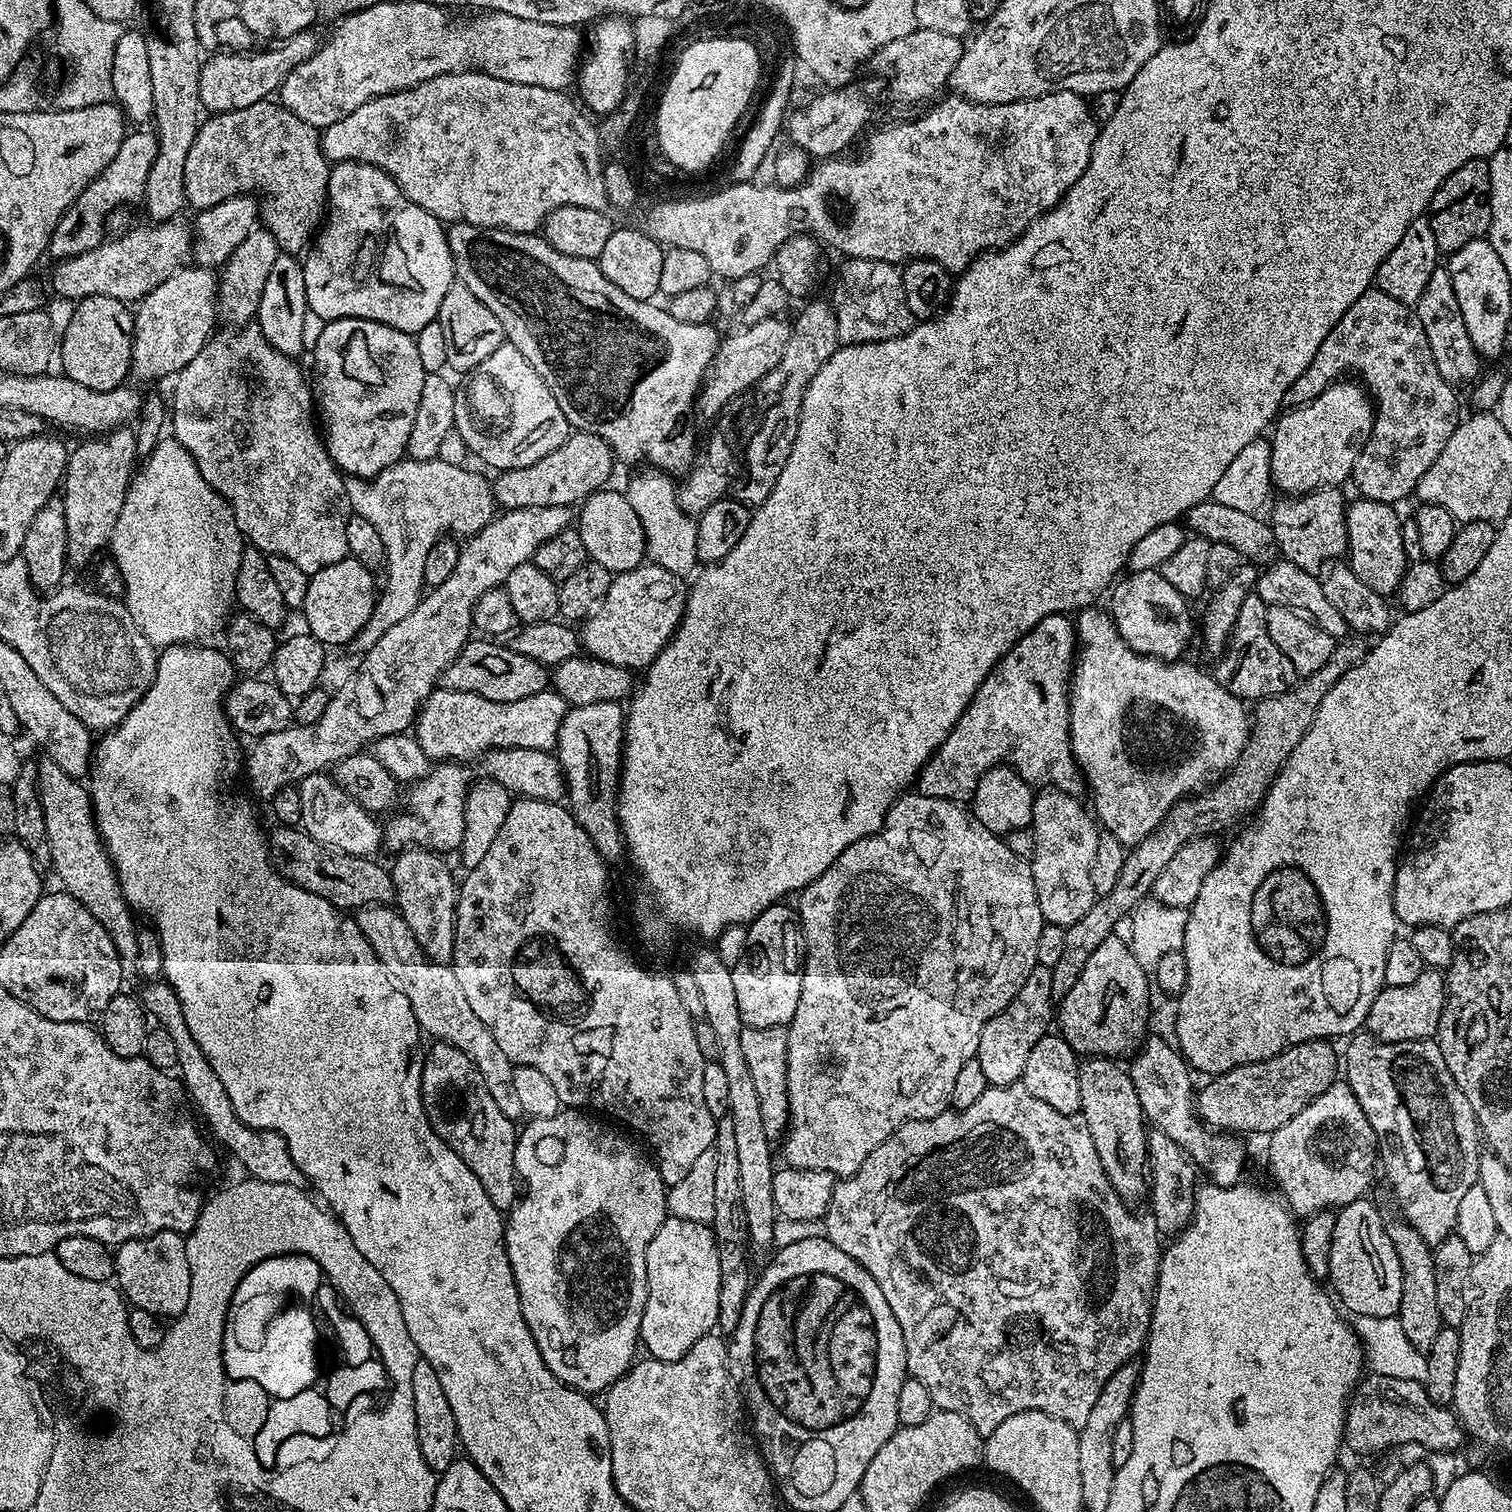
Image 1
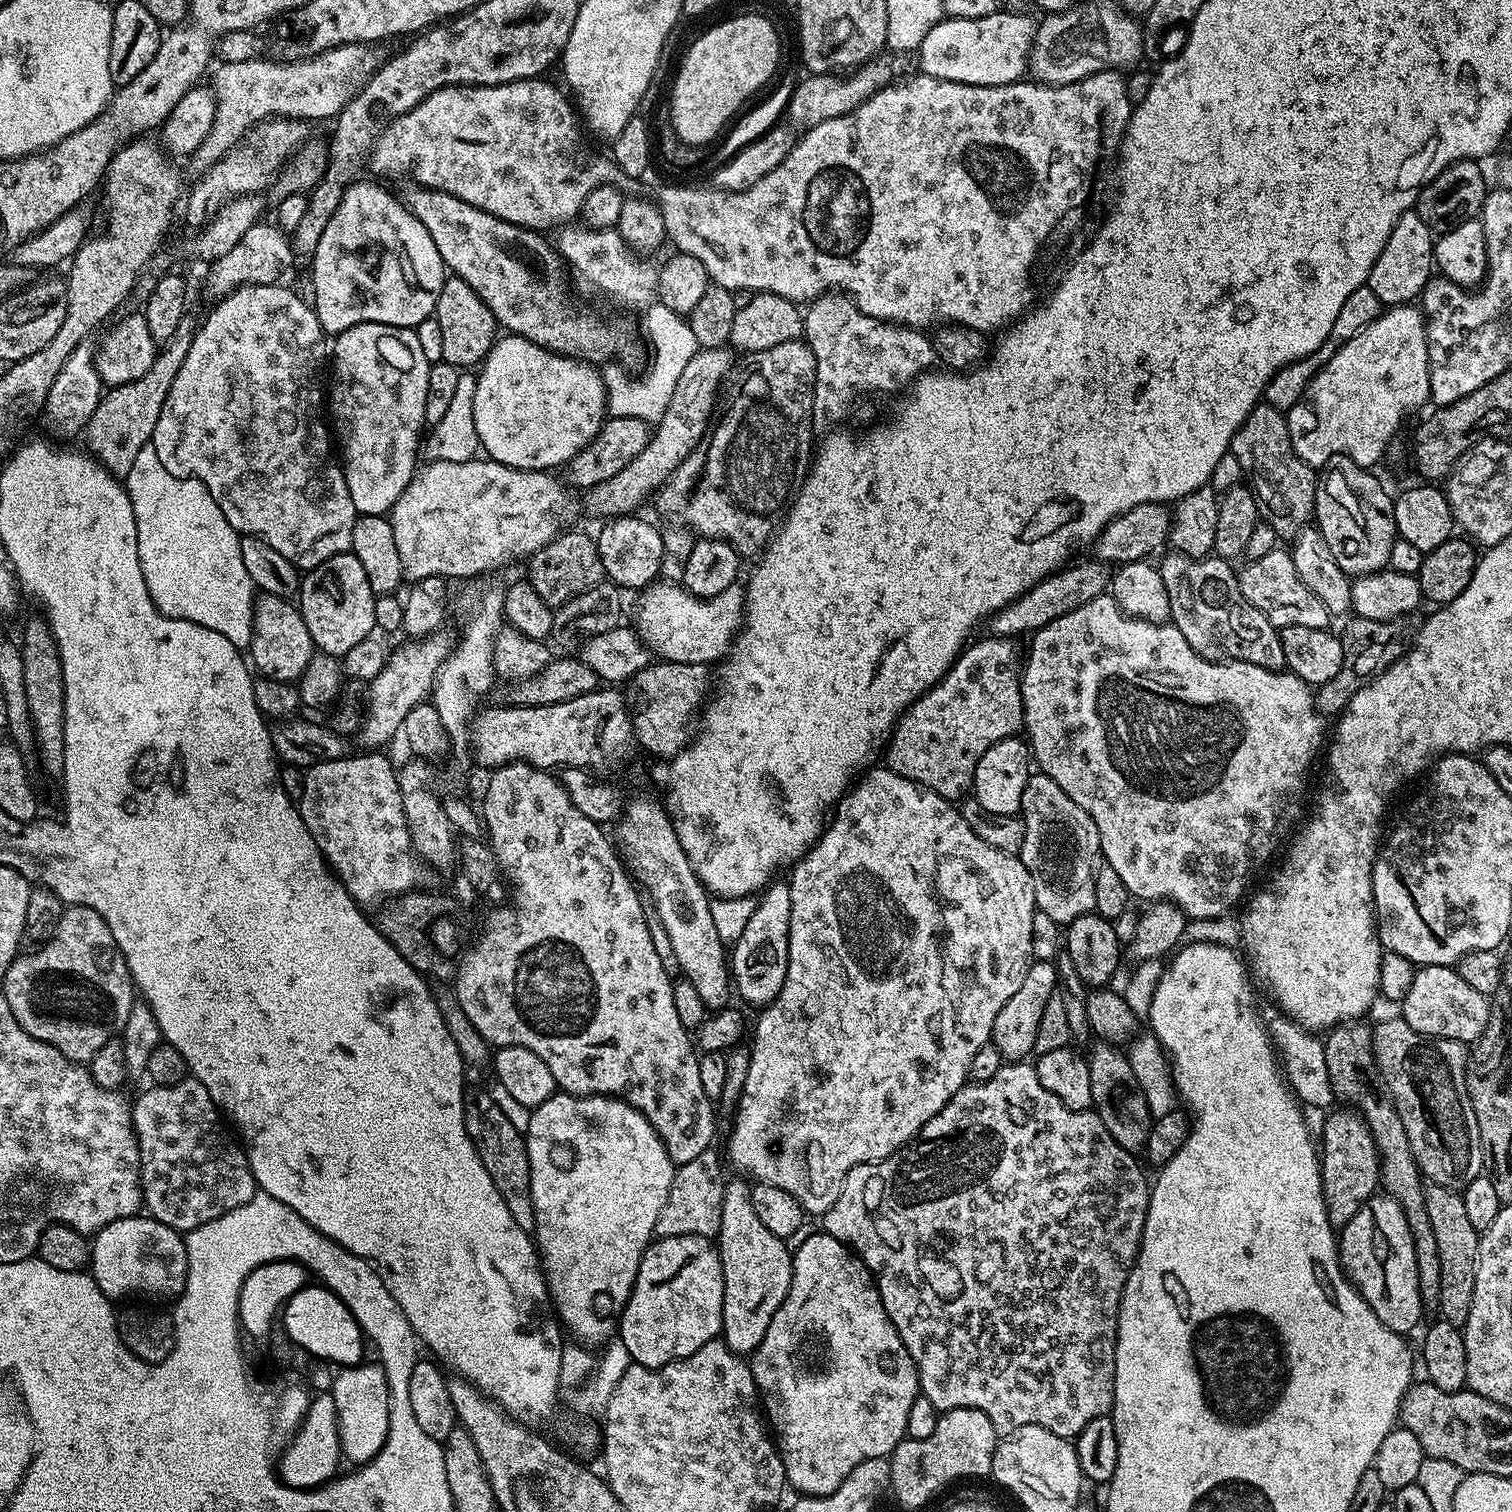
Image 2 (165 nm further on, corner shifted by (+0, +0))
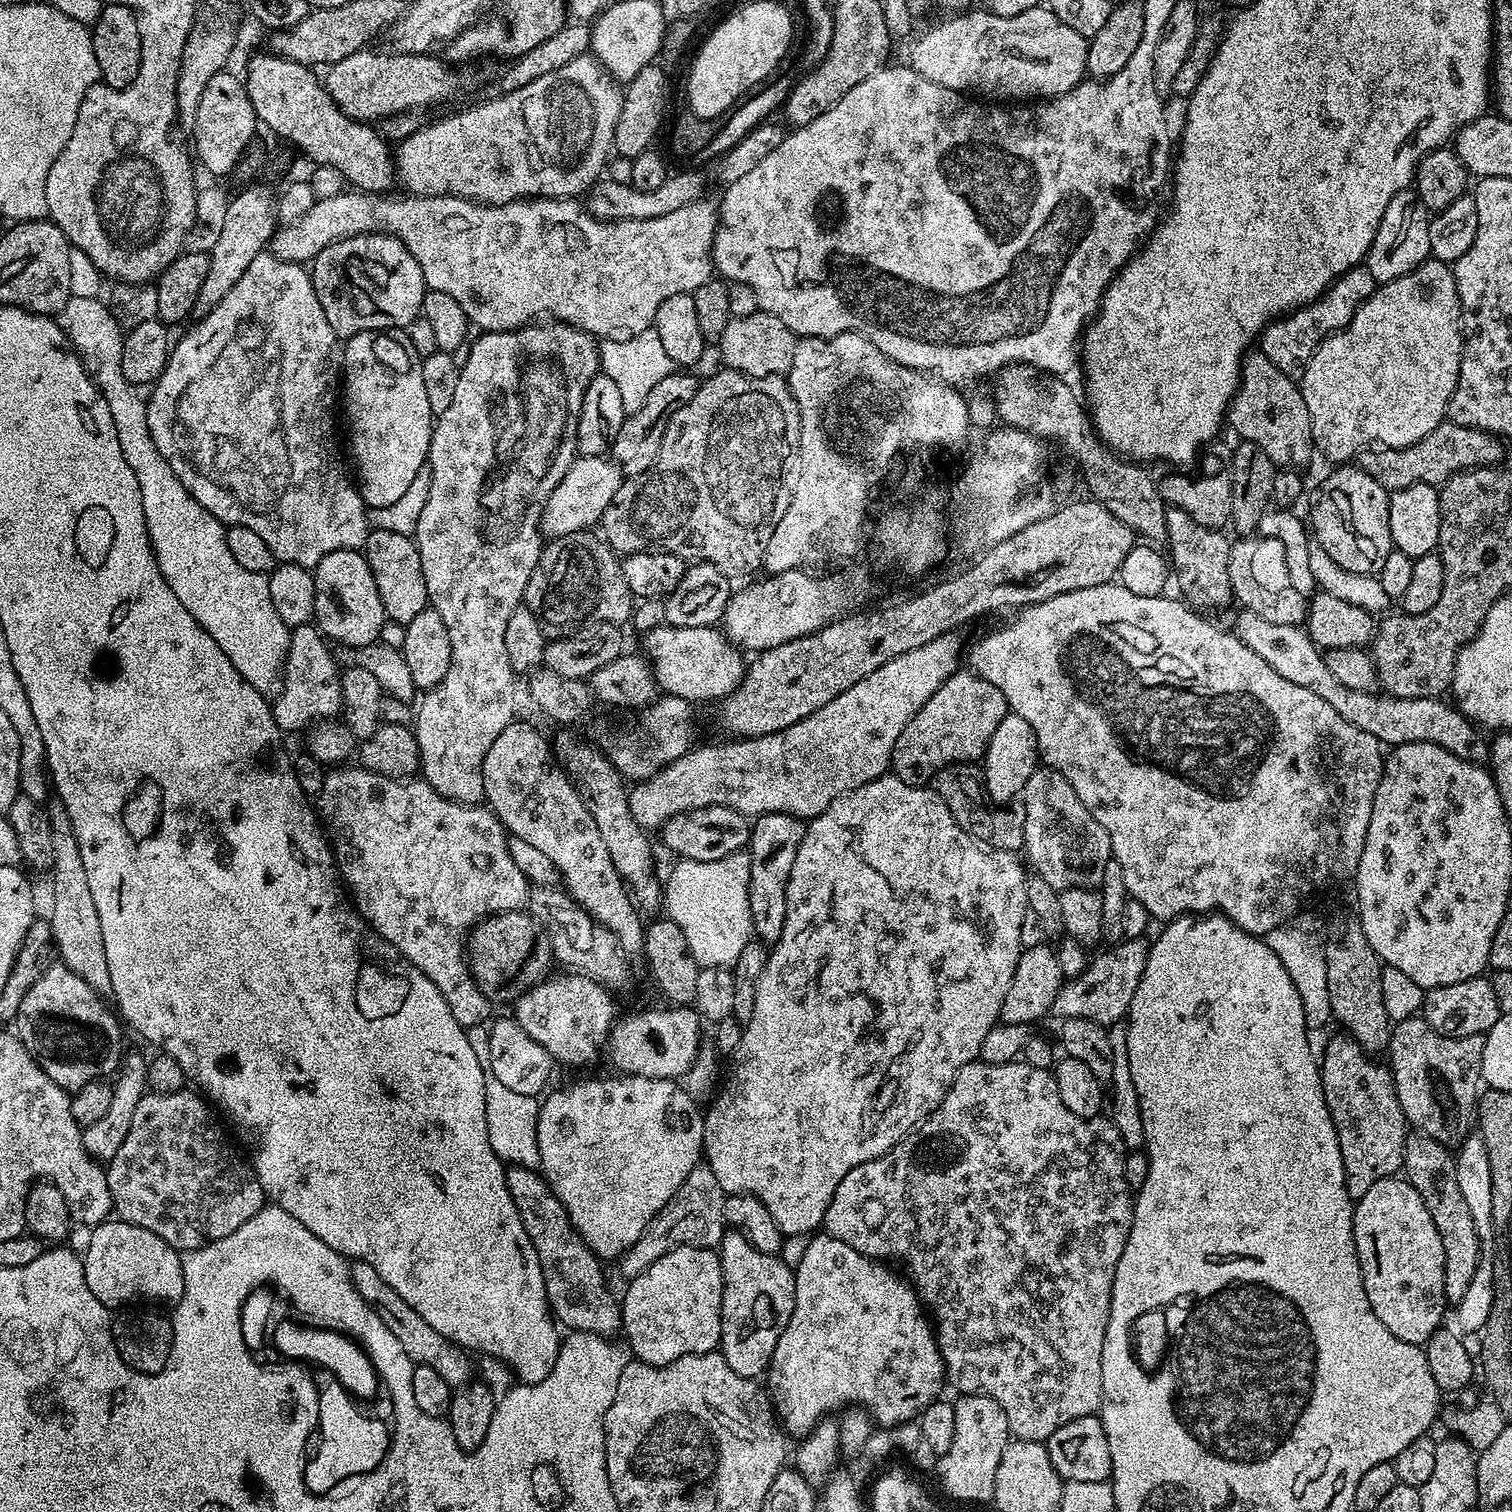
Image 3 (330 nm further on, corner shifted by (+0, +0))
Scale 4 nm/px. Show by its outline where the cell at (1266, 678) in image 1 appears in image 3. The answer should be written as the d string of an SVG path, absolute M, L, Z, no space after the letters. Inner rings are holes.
M1168 506L1164 513L1168 535L1166 552L1174 573L1174 584L1180 587L1179 595L1184 603L1204 614L1212 614L1208 612L1224 608L1228 603L1231 605L1234 597L1228 577L1228 555L1232 544L1223 536L1225 533L1194 522L1194 518L1190 518L1184 510Z

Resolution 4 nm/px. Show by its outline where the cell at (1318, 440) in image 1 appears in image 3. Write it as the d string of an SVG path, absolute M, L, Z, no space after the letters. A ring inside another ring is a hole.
M1424 261L1402 278L1394 278L1390 282L1379 285L1372 293L1370 299L1360 305L1354 318L1341 332L1328 336L1318 346L1318 350L1310 358L1304 375L1299 377L1298 383L1302 398L1306 398L1306 406L1310 410L1310 426L1312 427L1312 443L1315 451L1320 452L1328 460L1340 460L1336 462L1348 462L1357 455L1365 446L1383 446L1385 448L1405 448L1430 434L1439 424L1445 423L1448 415L1448 403L1454 394L1454 386L1458 386L1458 370L1464 353L1464 338L1462 335L1462 317L1460 315L1460 299L1454 282L1454 274L1451 267L1445 261Z

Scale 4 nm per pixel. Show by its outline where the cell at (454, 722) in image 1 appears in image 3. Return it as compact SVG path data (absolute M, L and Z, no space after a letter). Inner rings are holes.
M661 695L647 708L639 709L640 724L632 724L629 728L606 733L598 740L599 747L608 761L624 775L625 781L648 780L693 747L692 708L693 705L681 696Z

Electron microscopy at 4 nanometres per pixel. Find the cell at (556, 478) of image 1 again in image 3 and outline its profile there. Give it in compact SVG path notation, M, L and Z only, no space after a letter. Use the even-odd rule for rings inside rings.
M674 370L654 390L650 390L650 398L642 406L642 410L627 413L618 430L616 440L610 449L611 459L620 466L621 473L625 477L631 478L651 472L654 462L660 457L660 450L664 446L664 441L669 435L668 423L675 421L679 413L692 401L694 394L699 390L701 381L695 380L692 376L687 376L687 371Z

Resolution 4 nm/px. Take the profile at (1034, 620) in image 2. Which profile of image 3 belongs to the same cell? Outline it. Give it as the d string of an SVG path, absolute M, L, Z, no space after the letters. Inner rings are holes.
M959 631L947 632L926 646L917 646L890 658L874 674L866 674L862 682L854 682L850 690L842 690L838 698L826 702L822 710L814 710L802 722L790 726L784 732L775 732L769 736L751 738L732 738L729 744L708 744L705 748L693 747L684 756L670 762L658 774L648 780L641 780L631 785L628 794L630 814L645 830L659 830L666 821L680 812L698 810L713 804L738 810L743 816L755 818L771 812L785 812L799 816L807 822L830 806L840 796L866 786L874 778L885 775L892 763L892 751L898 742L898 734L906 730L906 722L930 702L930 698L961 667L962 657L966 652L966 640L960 637Z

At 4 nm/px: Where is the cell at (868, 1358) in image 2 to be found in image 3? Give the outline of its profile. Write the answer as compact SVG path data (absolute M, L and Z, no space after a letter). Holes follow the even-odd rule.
M816 1234L811 1237L809 1246L806 1247L806 1252L802 1257L802 1262L797 1266L794 1271L796 1273L796 1297L794 1298L794 1314L790 1314L790 1322L786 1322L786 1330L782 1330L782 1338L778 1338L778 1346L774 1346L774 1354L772 1360L768 1363L768 1371L766 1373L766 1391L772 1401L772 1407L778 1417L779 1423L782 1425L785 1433L789 1437L796 1436L795 1438L803 1438L807 1436L808 1431L816 1425L819 1420L825 1419L829 1414L836 1414L839 1408L847 1409L849 1406L862 1406L863 1411L867 1413L869 1417L877 1425L883 1426L885 1429L893 1428L896 1424L906 1424L915 1421L919 1417L920 1411L923 1410L931 1400L937 1399L941 1395L940 1392L943 1388L946 1388L946 1377L944 1375L944 1360L940 1357L940 1348L936 1344L936 1334L933 1325L930 1323L929 1317L926 1315L925 1309L922 1307L922 1301L913 1285L909 1283L907 1279L899 1280L890 1269L887 1268L887 1263L879 1260L873 1260L871 1256L864 1256L858 1250L854 1250L854 1246L846 1246L846 1242L842 1242L838 1238L827 1234Z

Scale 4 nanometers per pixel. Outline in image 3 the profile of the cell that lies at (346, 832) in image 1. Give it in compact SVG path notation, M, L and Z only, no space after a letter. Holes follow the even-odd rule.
M336 766L325 771L322 790L315 797L314 808L318 813L318 819L323 827L329 844L332 845L332 854L336 857L336 866L340 870L343 883L350 889L350 900L357 912L363 916L369 928L378 933L390 946L394 946L407 960L418 966L434 986L446 998L446 1006L450 1006L450 1014L464 1029L479 1028L489 1019L488 1008L490 1001L484 997L482 990L476 985L476 979L468 969L466 959L466 941L472 927L479 924L487 916L493 916L496 912L519 912L528 903L530 882L522 870L518 870L518 862L510 858L508 849L509 833L504 824L493 814L492 809L479 804L459 804L457 800L447 800L438 793L422 778L405 778L403 780L391 780L389 776L383 776L377 772L371 772L369 768L359 766Z

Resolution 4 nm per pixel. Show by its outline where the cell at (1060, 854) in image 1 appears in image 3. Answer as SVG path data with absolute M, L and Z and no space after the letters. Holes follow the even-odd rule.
M1037 766L1034 774L1030 774L1030 782L1026 782L1022 793L1022 803L1026 810L1026 834L1024 835L1023 855L1028 855L1027 863L1032 863L1031 871L1042 877L1051 888L1099 889L1102 882L1102 870L1106 870L1106 862L1112 859L1112 843L1110 834L1098 826L1098 822L1082 806L1078 794L1074 794L1074 786L1062 778L1062 774L1047 766Z

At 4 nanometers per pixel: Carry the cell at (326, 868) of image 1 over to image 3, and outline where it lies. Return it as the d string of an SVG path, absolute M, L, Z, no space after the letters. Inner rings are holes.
M527 911L496 912L493 916L487 916L479 924L472 927L466 941L466 959L468 969L476 979L476 985L482 990L482 994L490 1002L496 1000L500 1004L515 1001L517 995L534 985L540 983L549 975L548 963L553 963L554 956L549 945L542 939L542 929L536 920Z

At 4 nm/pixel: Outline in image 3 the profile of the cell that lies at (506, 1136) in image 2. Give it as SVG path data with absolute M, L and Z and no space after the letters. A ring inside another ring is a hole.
M519 1166L509 1167L506 1171L506 1186L530 1242L538 1254L542 1266L544 1289L553 1317L565 1329L573 1332L593 1332L599 1336L615 1337L621 1331L621 1301L608 1289L608 1280L604 1277L605 1265L595 1256L588 1243L580 1238L578 1230L570 1222L568 1211L558 1202L547 1180L539 1171ZM604 1267L604 1268L603 1268ZM564 1324L565 1325L564 1325ZM616 1332L616 1333L615 1333Z

